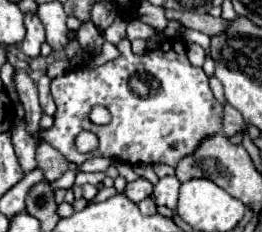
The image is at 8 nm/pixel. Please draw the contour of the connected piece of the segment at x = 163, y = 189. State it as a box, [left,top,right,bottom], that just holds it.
[154,177,180,209]

